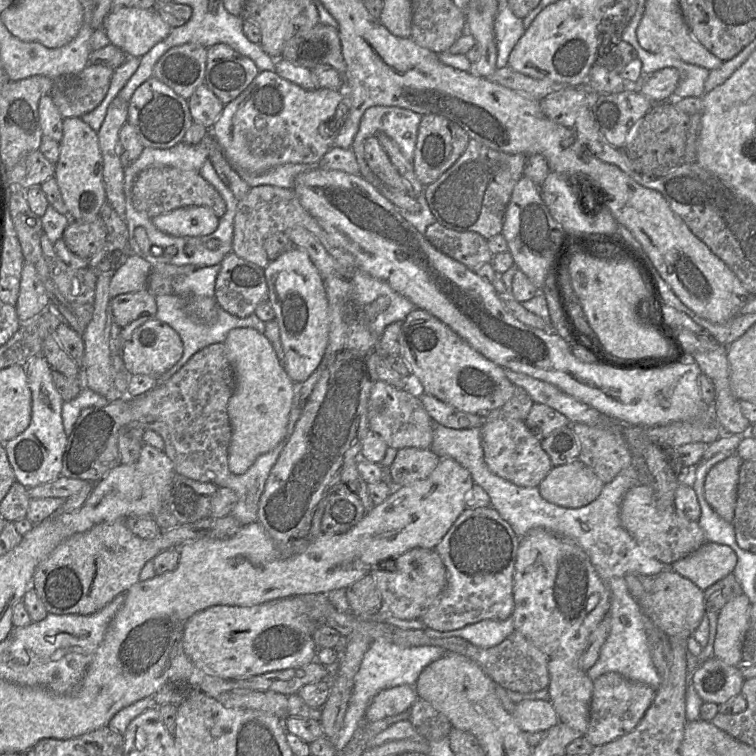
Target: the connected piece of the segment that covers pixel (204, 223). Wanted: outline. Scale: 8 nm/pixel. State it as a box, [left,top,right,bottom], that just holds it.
[152,206,219,237]

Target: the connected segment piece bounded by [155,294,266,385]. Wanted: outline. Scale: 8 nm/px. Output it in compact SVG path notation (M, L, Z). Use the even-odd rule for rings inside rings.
M176 294L156 296L157 313L155 319L165 322L169 326L171 326L180 335L184 346L184 351L181 359L166 373L157 377L157 385L164 383L172 376L174 376L177 372L179 372L188 362L188 360L200 350L211 344L221 342L223 343L226 340L229 331L231 331L232 329L251 327L256 329L260 333L265 332L266 323L259 319L255 313L249 315L248 317L240 318L228 313L227 311L219 307L219 305L216 322L212 325L203 324L199 321L194 320L190 315L188 299L189 297L181 297Z

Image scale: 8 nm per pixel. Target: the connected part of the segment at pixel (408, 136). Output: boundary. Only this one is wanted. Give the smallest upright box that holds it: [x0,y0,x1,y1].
[351,106,423,181]

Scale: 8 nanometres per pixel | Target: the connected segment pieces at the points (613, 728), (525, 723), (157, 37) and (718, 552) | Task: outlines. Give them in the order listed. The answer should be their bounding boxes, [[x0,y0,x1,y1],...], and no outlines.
[[583,672,657,746],[512,700,559,732],[101,7,172,58],[667,542,737,591]]

